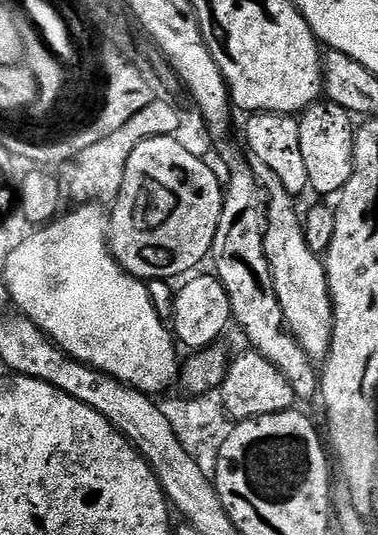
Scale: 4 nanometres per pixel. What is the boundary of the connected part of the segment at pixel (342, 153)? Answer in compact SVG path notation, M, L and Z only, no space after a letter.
M324 98L299 113L298 119L300 122L298 135L302 145L302 159L306 161L308 188L320 195L317 197L335 197L344 189L346 182L350 182L350 174L354 174L356 128L354 123L352 124L353 113Z

